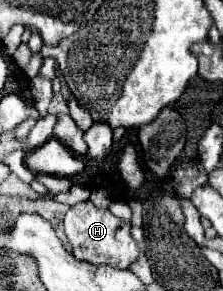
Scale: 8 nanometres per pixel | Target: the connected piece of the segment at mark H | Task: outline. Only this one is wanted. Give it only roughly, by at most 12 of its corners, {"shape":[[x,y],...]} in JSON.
{"shape":[[90,201],[70,207],[74,257],[128,269],[138,257],[130,223]]}

